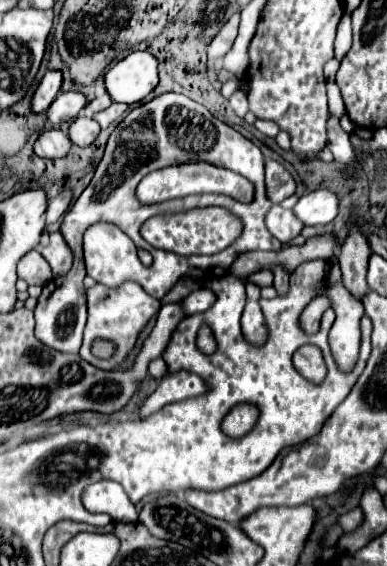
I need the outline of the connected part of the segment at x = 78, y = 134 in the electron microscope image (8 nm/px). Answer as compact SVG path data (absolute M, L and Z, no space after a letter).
M77 117L69 125L69 139L79 147L91 145L97 139L97 135L99 135L99 123L89 117Z

